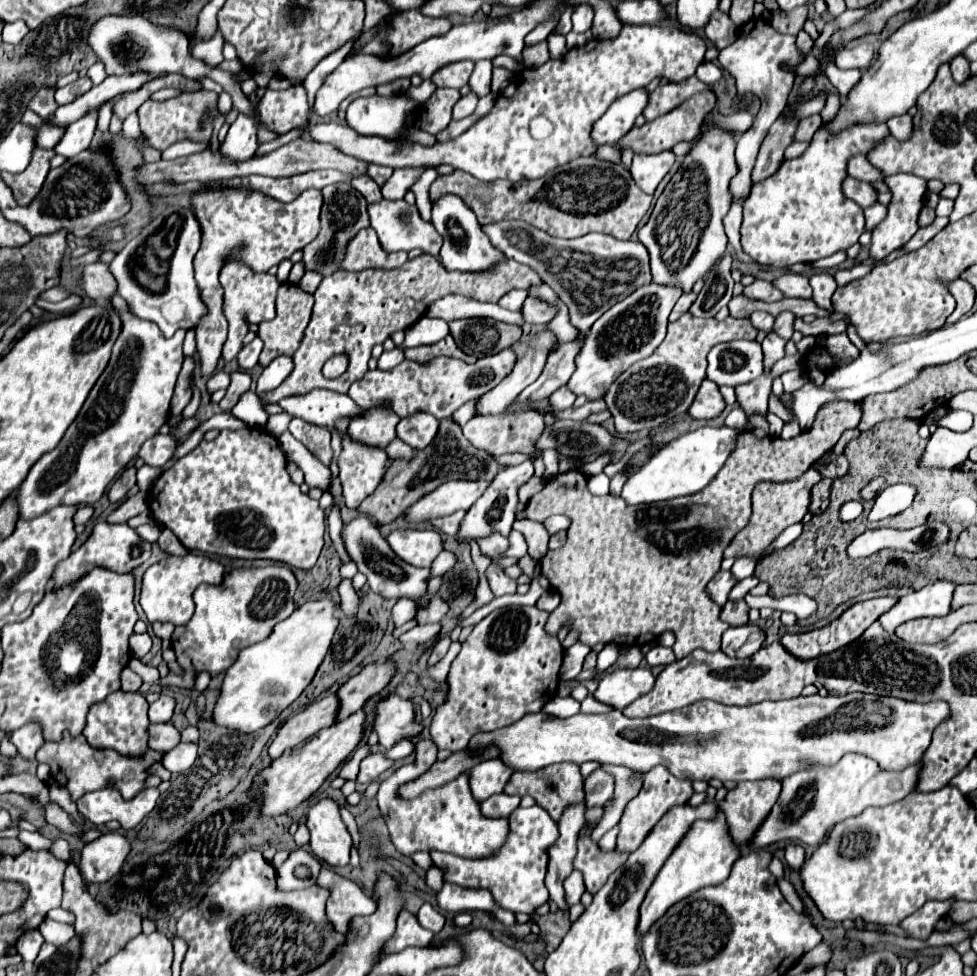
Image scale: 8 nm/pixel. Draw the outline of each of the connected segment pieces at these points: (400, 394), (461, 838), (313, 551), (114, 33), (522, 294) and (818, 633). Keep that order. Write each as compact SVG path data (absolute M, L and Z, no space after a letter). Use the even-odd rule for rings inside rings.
M512 348L502 350L494 356L480 358L476 364L466 364L456 358L434 358L430 364L418 364L412 360L404 360L396 368L382 372L370 370L358 382L354 382L348 390L348 396L362 408L374 408L382 402L390 402L392 410L404 418L416 412L428 412L438 420L450 418L464 402L472 398L480 398L488 390L492 390L504 376L512 372L516 364L516 352Z
M420 740L416 744L416 760L412 764L400 766L396 772L392 772L378 790L378 806L386 820L392 844L398 848L398 852L410 856L418 850L440 850L450 852L462 858L486 858L494 850L498 850L508 834L508 818L486 818L480 812L480 802L474 800L470 786L468 786L468 774L460 774L456 780L434 788L424 790L420 796L404 800L398 794L398 786L416 780L416 776L422 776L432 762L436 762L438 748L430 740Z
M264 428L220 430L214 440L202 440L188 456L164 470L152 484L148 508L158 524L170 528L188 550L196 552L242 560L274 560L290 568L310 570L324 546L324 510L308 494L302 494L300 486L292 484L286 472L286 456L278 440Z
M140 14L106 16L106 18L100 18L92 26L88 42L90 42L92 50L98 54L98 58L104 62L108 74L130 74L130 72L146 70L146 72L182 74L190 80L210 78L214 82L218 82L232 96L234 106L240 112L244 112L244 114L252 112L254 102L246 100L246 96L242 94L240 84L234 80L232 72L222 70L222 68L212 68L212 66L204 64L202 60L194 60L192 56L188 56L188 38L180 28L154 26L154 24L148 22L148 18L144 18Z
M512 290L510 294L506 294L504 298L500 298L500 306L506 308L506 310L512 310L512 312L520 312L522 310L522 304L526 300L528 292L526 290Z
M889 596L872 598L872 600L864 600L864 602L856 602L856 604L852 604L840 618L836 618L836 620L830 622L828 626L818 628L818 630L812 630L812 632L784 634L780 642L784 644L784 648L788 648L788 652L792 652L792 654L798 656L798 658L804 658L804 660L808 660L808 658L810 658L810 660L812 660L812 658L818 658L818 656L822 656L822 654L834 652L834 650L838 650L838 648L842 648L842 646L854 642L858 636L862 636L862 632L864 632L870 624L874 624L874 622L880 618L880 614L888 612L888 608L892 608L896 602L898 602L898 598Z

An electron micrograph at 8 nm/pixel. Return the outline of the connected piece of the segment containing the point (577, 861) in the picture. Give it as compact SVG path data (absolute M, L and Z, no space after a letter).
M590 834L578 838L578 854L574 858L574 870L580 870L584 876L586 892L594 894L606 884L606 878L616 872L628 858L628 852L602 852L600 846L590 838Z

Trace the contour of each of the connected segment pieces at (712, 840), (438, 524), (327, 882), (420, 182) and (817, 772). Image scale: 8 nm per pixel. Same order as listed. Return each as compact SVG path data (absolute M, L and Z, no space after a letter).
M720 810L714 820L696 820L688 828L688 834L678 842L676 852L672 852L670 858L660 868L652 886L648 888L648 894L640 906L638 932L644 934L672 904L680 902L682 898L694 894L696 890L700 890L704 886L714 886L718 882L724 882L730 874L732 864L738 858L740 858L740 848L730 838L728 822Z
M456 512L456 514L452 514L452 516L436 518L436 522L430 522L430 524L432 524L432 526L438 530L438 532L454 536L454 534L458 532L458 526L460 526L460 522L462 522L464 514L466 514L466 512Z
M326 866L320 870L316 884L328 886L332 892L328 898L326 916L334 924L334 930L340 934L346 934L350 930L352 918L370 916L376 912L376 900L372 896L366 896L358 884L334 874Z
M428 168L428 170L414 182L414 186L410 188L410 190L414 192L414 196L416 196L416 208L420 210L420 218L424 218L424 220L428 220L428 222L430 222L430 208L432 208L432 204L428 202L428 188L430 188L430 184L432 184L436 178L438 178L436 168Z
M846 754L834 766L810 766L802 772L790 774L782 780L778 804L756 832L750 848L764 848L778 840L800 840L808 846L818 846L824 842L826 832L844 818L860 814L868 806L886 806L904 800L916 790L920 770L922 762L916 762L902 772L888 772L868 756Z

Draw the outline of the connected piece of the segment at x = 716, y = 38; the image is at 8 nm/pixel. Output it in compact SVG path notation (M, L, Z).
M716 10L714 16L712 16L712 20L708 22L708 26L704 28L704 34L706 34L706 38L718 50L722 50L722 48L730 46L738 38L738 28L732 24L732 20L730 20L728 14Z

